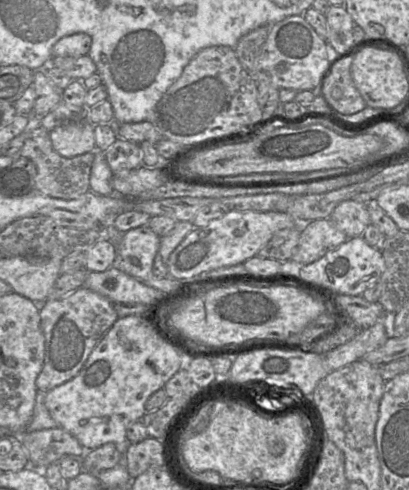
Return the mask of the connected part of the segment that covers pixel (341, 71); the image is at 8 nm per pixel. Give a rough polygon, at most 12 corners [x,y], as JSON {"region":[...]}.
{"region":[[353,57],[339,60],[319,93],[333,112],[366,108],[351,76]]}

